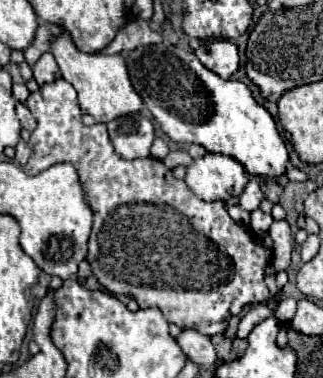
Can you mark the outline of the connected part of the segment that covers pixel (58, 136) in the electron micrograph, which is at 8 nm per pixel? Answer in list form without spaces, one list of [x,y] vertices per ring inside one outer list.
[[[57,80],[53,84],[45,84],[41,86],[37,92],[33,92],[29,96],[29,100],[25,102],[25,106],[31,110],[31,114],[35,116],[37,120],[37,128],[31,132],[31,138],[29,138],[29,148],[31,148],[31,158],[29,162],[23,166],[25,174],[29,176],[35,176],[37,172],[43,172],[47,168],[58,162],[69,162],[75,166],[77,174],[79,174],[79,182],[83,186],[83,194],[85,194],[85,202],[89,204],[91,212],[93,212],[93,232],[91,232],[91,238],[89,238],[89,254],[87,254],[87,262],[95,274],[95,278],[99,280],[99,284],[111,292],[111,294],[125,294],[125,296],[131,296],[139,308],[159,308],[163,312],[163,316],[167,318],[167,322],[171,324],[177,324],[181,330],[185,328],[193,328],[193,330],[199,330],[201,334],[205,336],[217,336],[217,334],[223,334],[227,324],[229,324],[229,318],[231,316],[237,316],[243,306],[247,304],[259,304],[259,302],[267,302],[269,300],[269,288],[265,286],[263,282],[263,266],[271,260],[271,252],[265,250],[253,236],[251,232],[245,228],[245,226],[239,226],[235,224],[235,220],[227,214],[227,208],[225,208],[225,202],[217,200],[217,202],[205,202],[201,198],[195,198],[195,194],[191,194],[191,188],[183,182],[183,180],[177,180],[173,176],[173,172],[161,162],[161,160],[155,160],[155,158],[137,158],[137,160],[123,160],[121,156],[117,156],[113,152],[113,146],[109,142],[109,136],[107,136],[107,126],[105,124],[93,124],[93,126],[85,126],[81,122],[81,108],[79,108],[79,102],[77,102],[77,92],[75,88],[65,82],[65,80]]]

